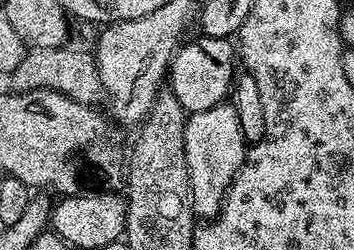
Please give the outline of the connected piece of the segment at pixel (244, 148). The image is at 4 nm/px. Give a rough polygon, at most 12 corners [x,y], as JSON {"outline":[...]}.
{"outline":[[234,104],[190,114],[191,209],[210,219],[247,159]]}

